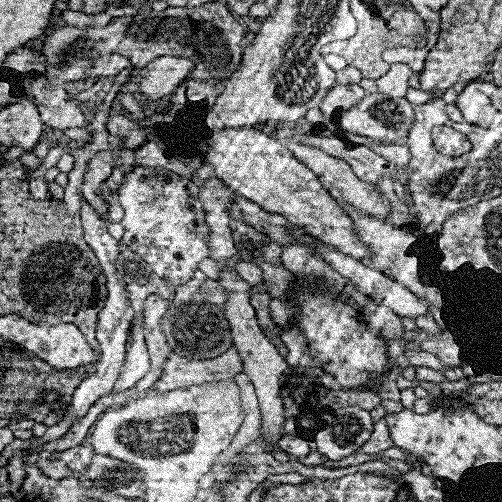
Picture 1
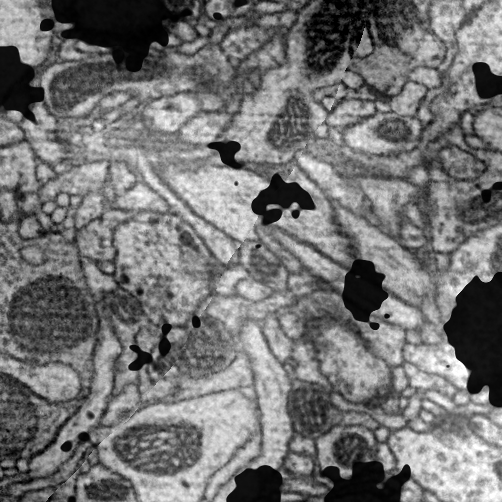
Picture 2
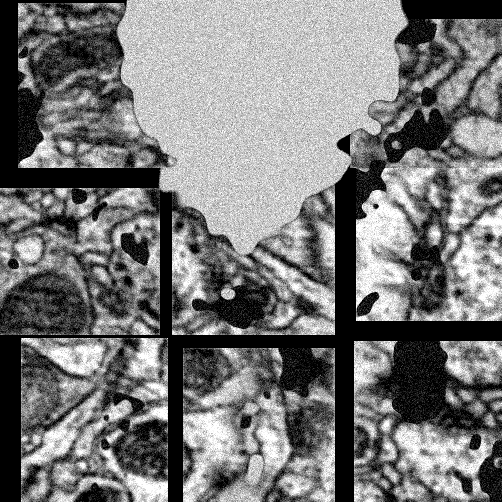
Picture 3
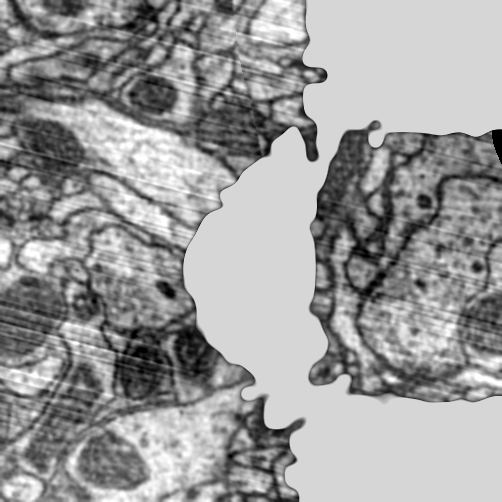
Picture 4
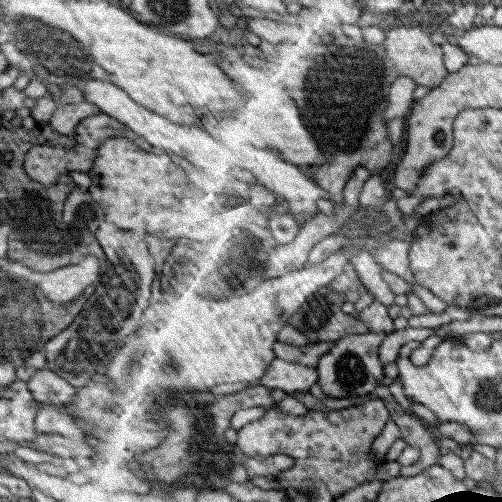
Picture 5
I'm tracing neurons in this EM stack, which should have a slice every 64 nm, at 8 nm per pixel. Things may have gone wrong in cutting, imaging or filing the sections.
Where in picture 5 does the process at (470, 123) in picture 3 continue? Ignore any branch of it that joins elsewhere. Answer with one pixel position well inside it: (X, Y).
(490, 44)

